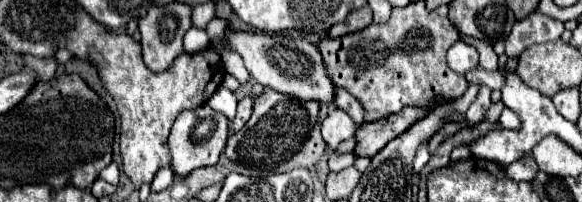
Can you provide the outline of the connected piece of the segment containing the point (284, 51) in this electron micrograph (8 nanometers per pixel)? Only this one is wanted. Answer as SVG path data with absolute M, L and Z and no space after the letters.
M231 31L227 41L231 49L235 49L243 57L251 77L263 87L269 87L273 91L279 91L303 101L317 101L325 105L335 103L337 85L329 77L327 65L317 45L305 39L291 39L285 35L259 35L259 33L237 33L237 31Z

